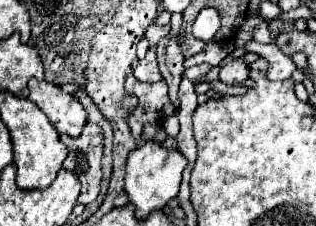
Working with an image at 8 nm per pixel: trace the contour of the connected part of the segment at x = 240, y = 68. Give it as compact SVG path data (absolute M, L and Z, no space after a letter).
M226 59L220 69L220 81L226 85L242 85L248 79L250 65L244 59Z

